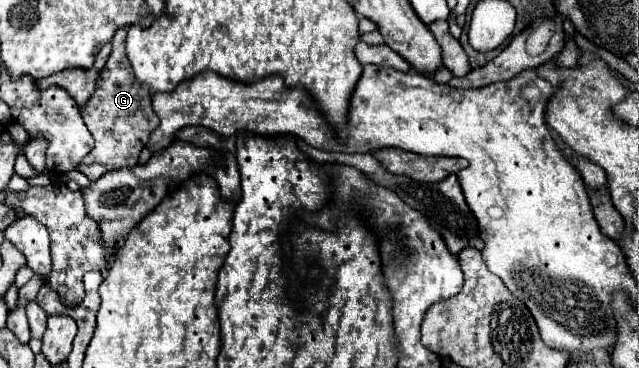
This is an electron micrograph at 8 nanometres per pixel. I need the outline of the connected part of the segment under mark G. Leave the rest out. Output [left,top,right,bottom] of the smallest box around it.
[79,26,159,180]

